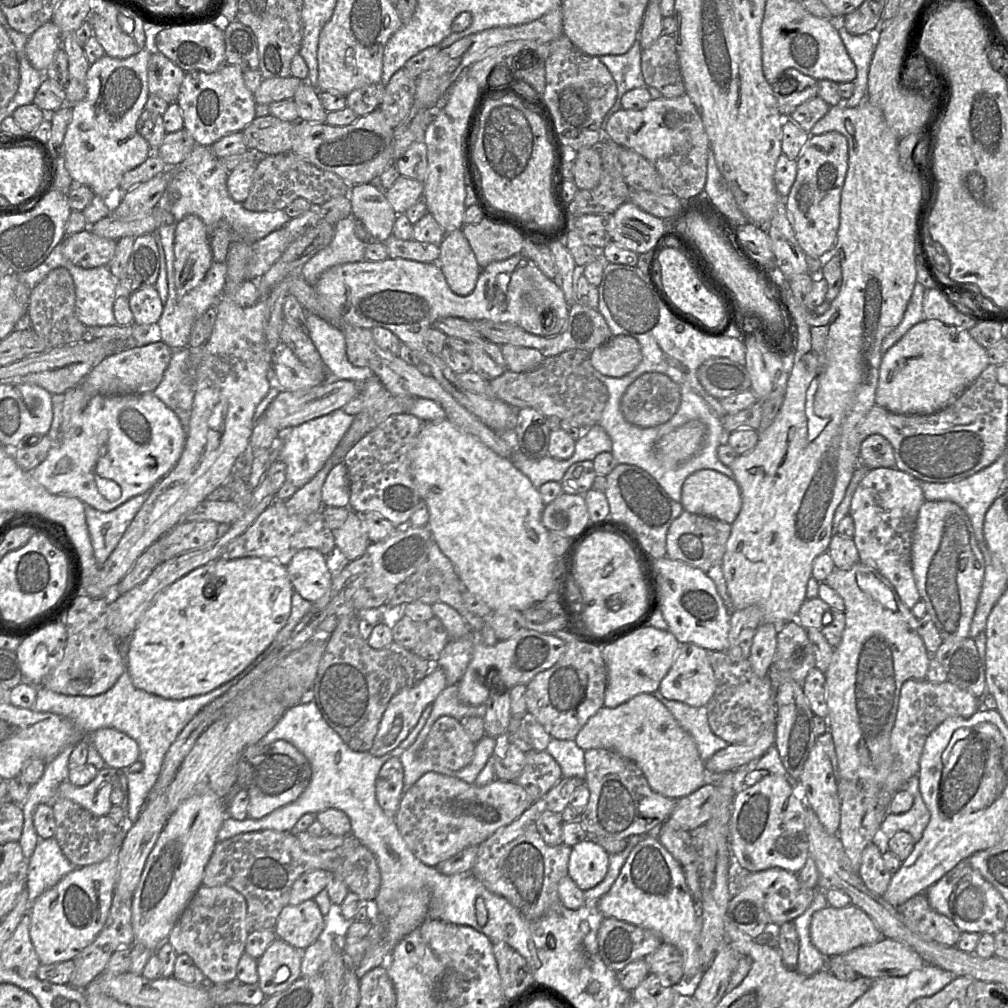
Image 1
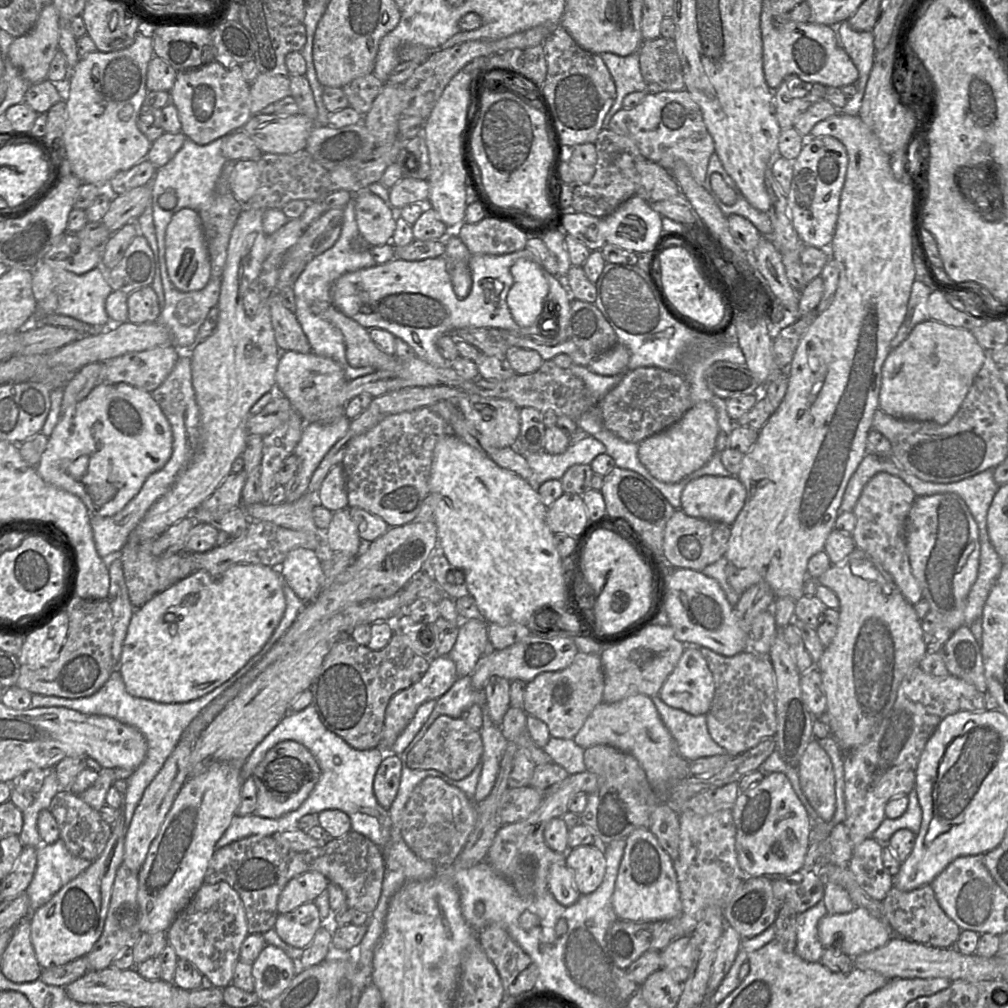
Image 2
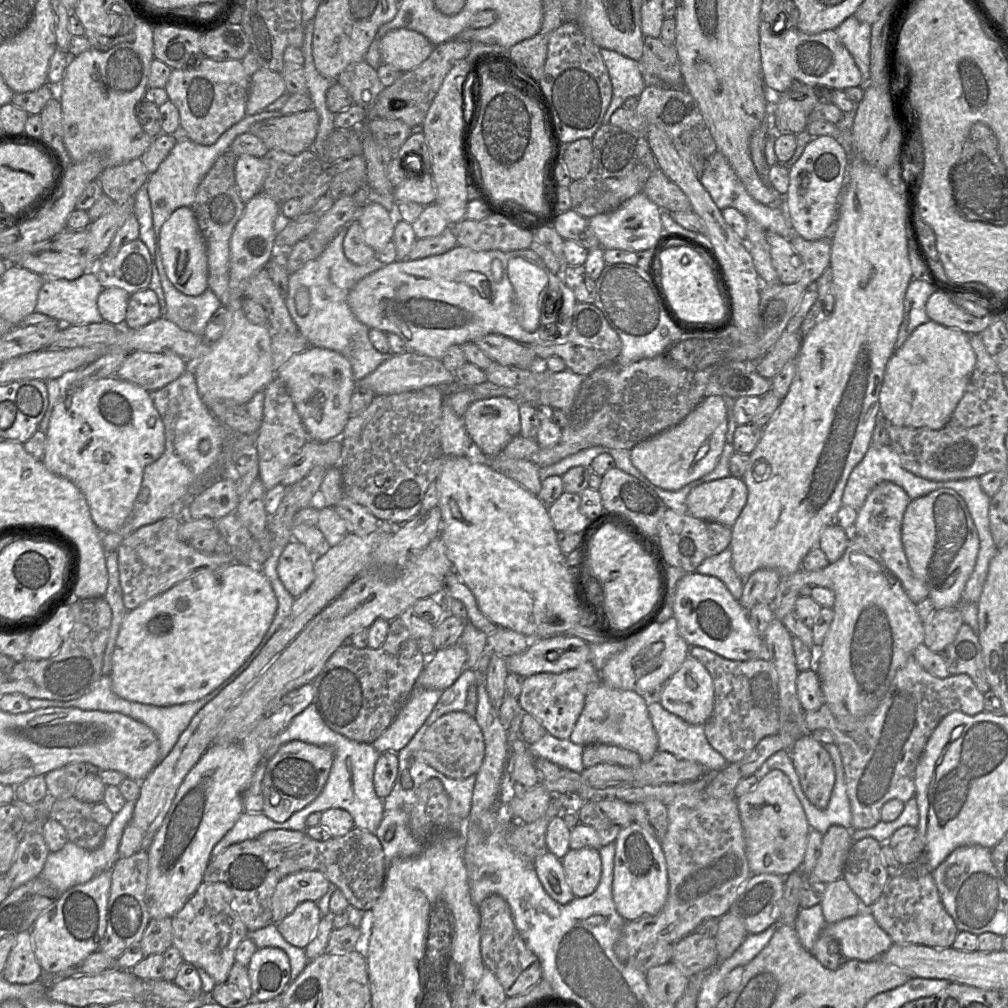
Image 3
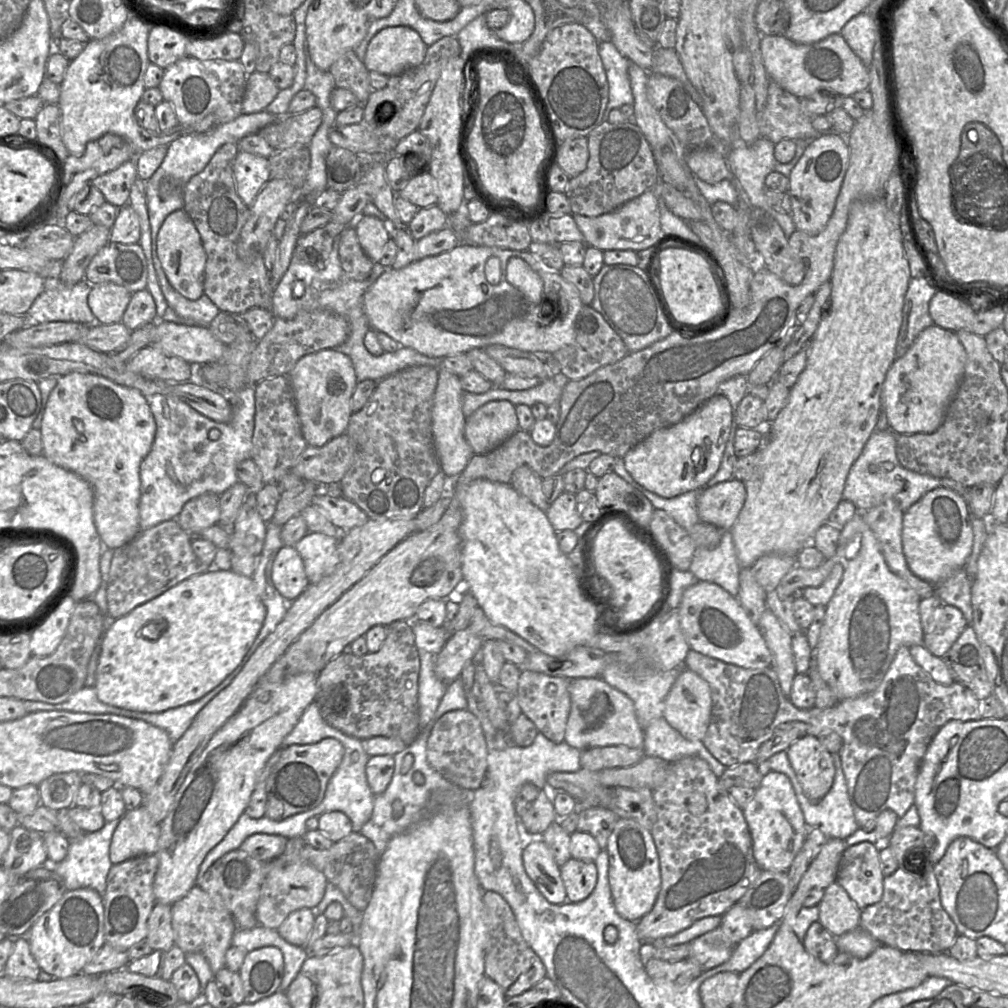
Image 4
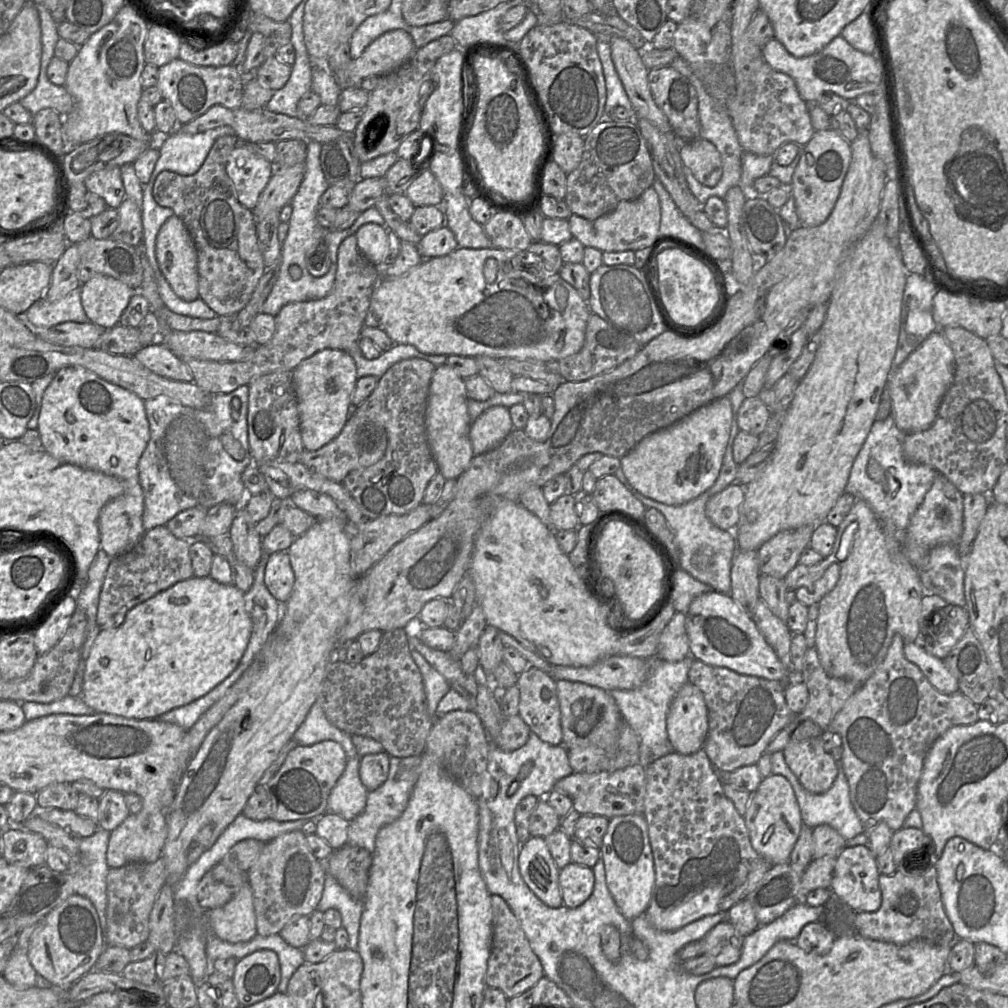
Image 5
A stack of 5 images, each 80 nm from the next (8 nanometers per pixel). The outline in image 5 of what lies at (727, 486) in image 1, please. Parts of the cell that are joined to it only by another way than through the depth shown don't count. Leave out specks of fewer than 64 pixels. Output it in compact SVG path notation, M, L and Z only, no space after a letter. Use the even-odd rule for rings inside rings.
M736 481L709 498L705 514L720 529L733 531L739 521L744 498L745 486Z

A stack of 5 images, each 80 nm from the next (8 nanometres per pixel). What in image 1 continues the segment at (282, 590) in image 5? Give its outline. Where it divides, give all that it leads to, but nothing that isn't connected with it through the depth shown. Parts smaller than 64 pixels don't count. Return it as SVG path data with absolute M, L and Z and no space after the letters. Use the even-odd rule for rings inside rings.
M315 549L298 551L286 569L294 591L311 603L323 597L332 584L325 556Z

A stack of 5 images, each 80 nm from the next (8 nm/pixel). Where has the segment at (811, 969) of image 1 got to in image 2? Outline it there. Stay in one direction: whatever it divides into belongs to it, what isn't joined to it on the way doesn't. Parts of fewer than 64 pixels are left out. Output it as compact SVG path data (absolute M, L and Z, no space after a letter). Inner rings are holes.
M821 900L797 916L795 953L806 962L820 962L824 947L819 940L817 926L819 920L826 914L825 904Z

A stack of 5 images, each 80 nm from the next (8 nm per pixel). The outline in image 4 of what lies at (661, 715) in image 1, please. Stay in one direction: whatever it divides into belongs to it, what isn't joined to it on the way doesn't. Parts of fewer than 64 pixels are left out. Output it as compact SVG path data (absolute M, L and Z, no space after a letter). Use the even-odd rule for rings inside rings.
M602 677L570 679L571 710L564 741L579 750L623 745L642 750L645 733L640 725L634 702L625 693L609 685Z

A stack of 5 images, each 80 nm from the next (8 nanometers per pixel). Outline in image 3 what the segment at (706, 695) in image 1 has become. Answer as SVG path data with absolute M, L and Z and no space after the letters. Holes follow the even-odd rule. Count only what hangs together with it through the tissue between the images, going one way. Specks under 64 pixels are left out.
M687 656L680 668L662 686L658 700L663 708L689 724L705 724L714 707L714 687L707 669L695 658Z

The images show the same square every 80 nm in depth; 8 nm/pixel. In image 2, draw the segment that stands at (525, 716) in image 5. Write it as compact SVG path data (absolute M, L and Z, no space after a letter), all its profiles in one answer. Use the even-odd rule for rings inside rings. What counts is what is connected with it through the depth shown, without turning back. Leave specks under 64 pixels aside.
M578 652L573 662L563 670L543 672L527 682L523 710L526 714L542 720L555 738L573 739L594 708L603 702L604 673L600 656Z

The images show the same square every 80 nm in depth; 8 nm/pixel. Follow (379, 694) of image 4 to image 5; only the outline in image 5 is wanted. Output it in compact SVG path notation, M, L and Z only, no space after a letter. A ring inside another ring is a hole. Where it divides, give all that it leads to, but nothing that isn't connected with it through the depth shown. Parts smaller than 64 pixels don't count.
M404 628L382 632L375 652L357 664L331 660L323 679L317 700L331 724L349 735L361 735L378 741L384 751L394 757L421 755L435 718L428 712L422 675L415 664Z

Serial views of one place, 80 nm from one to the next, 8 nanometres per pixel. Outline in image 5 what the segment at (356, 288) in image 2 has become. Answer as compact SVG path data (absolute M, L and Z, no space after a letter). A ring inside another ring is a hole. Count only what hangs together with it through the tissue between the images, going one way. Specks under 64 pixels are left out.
M458 247L453 252L440 257L424 259L415 267L400 276L386 276L375 288L371 300L369 311L378 319L379 327L391 338L395 344L410 344L415 346L420 352L433 355L460 355L460 356L488 356L496 359L516 358L520 360L542 361L560 360L577 353L583 346L587 320L591 313L587 301L568 282L561 278L559 272L551 271L543 259L538 255L526 250L510 250L503 248L470 249ZM488 259L495 259L499 263L499 274L493 283L488 283L484 277L484 265ZM513 261L520 261L525 266L525 275L520 278L509 278L509 267L514 266ZM562 286L567 291L567 300L564 296L564 309L562 311L552 309L545 302L544 296L547 289Z

